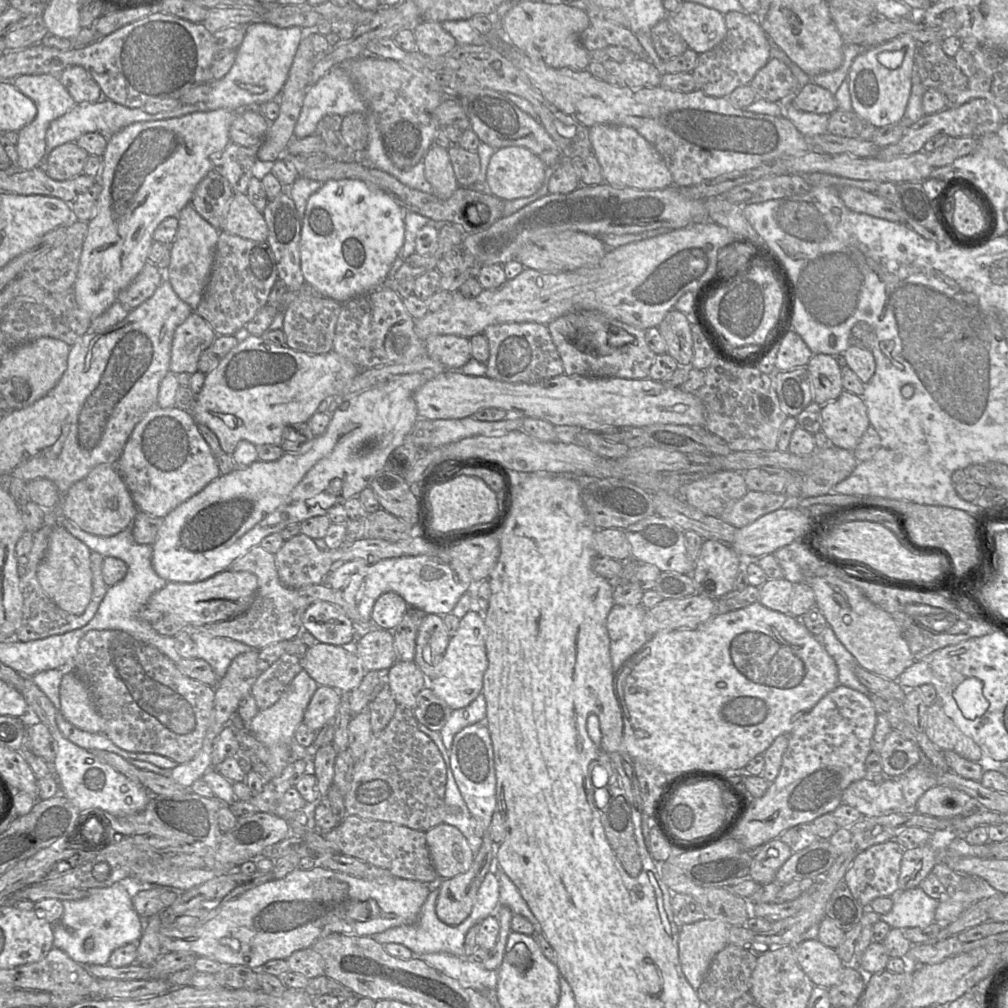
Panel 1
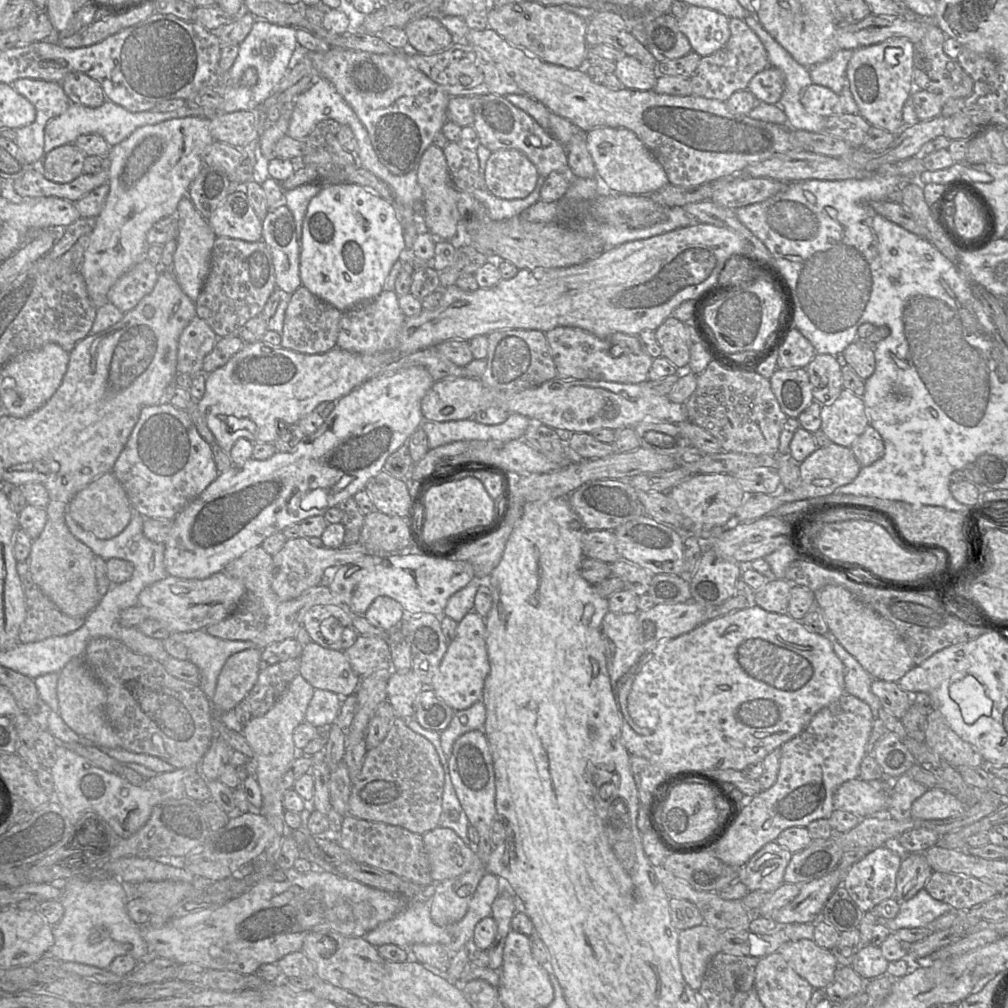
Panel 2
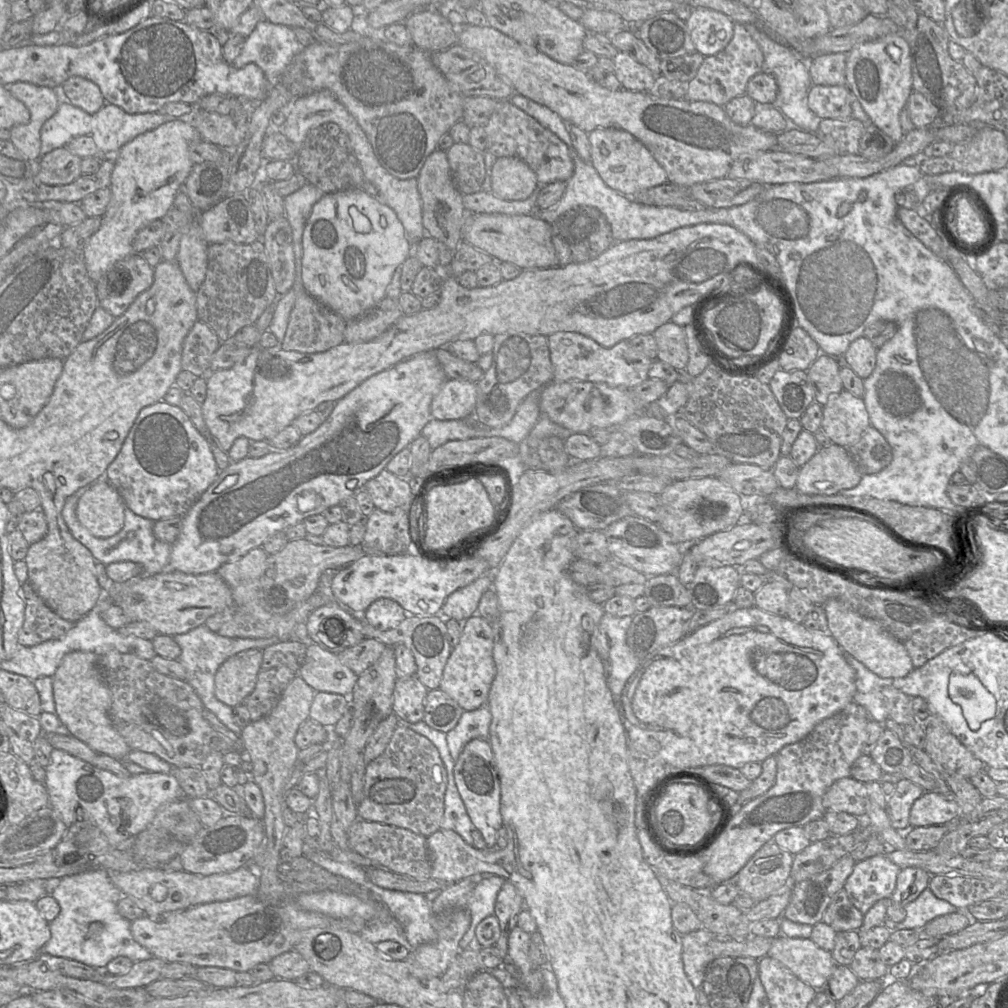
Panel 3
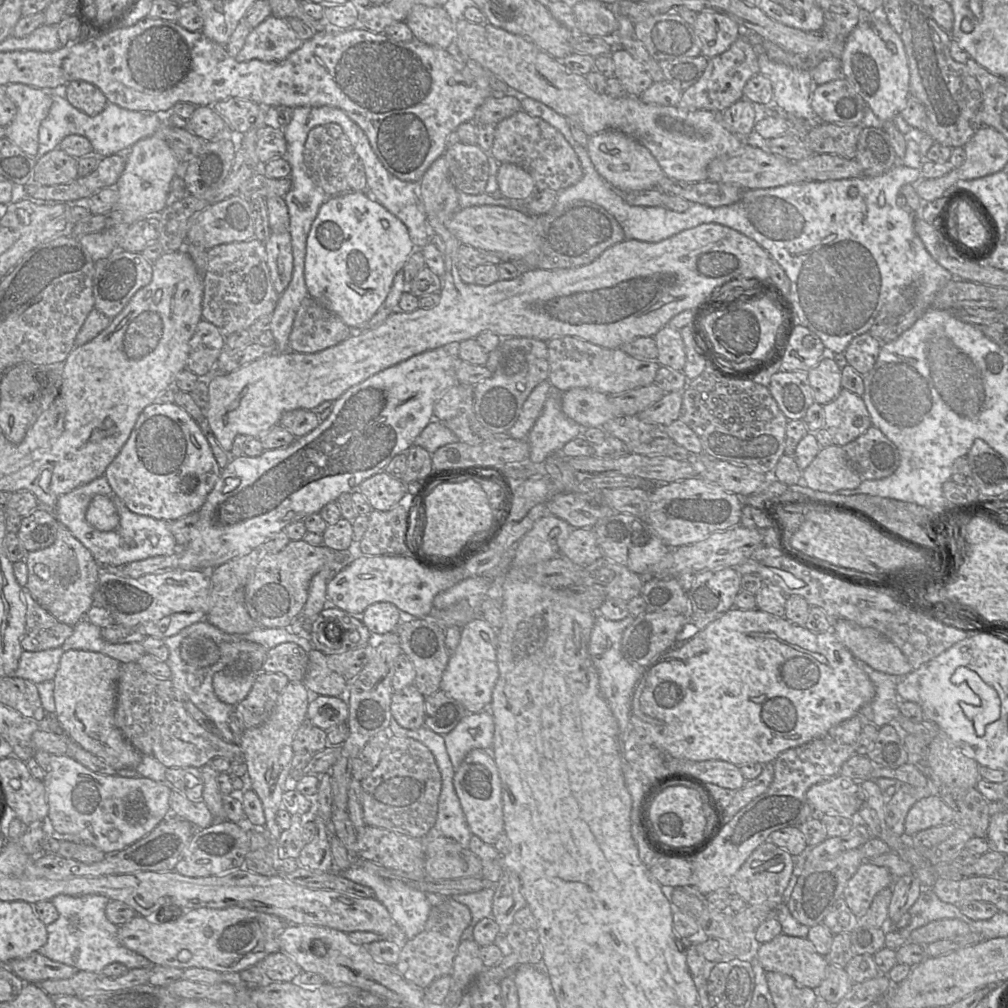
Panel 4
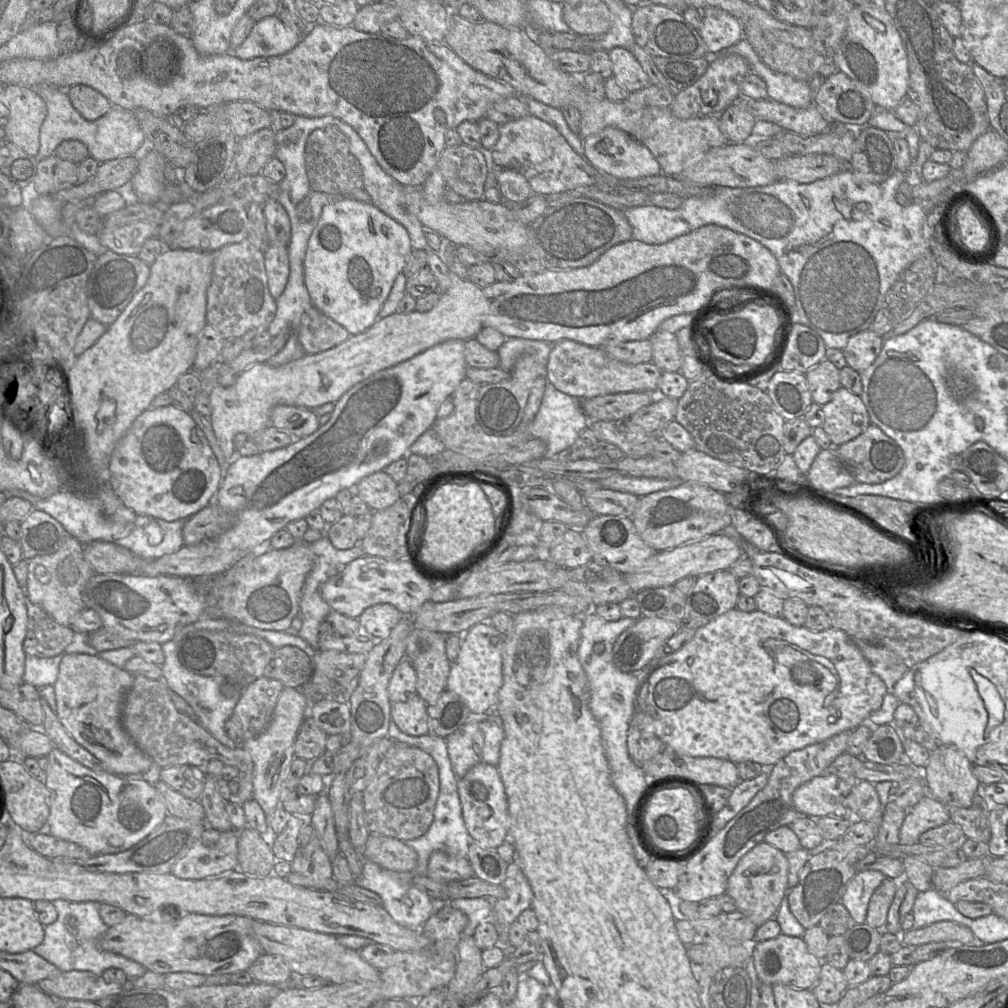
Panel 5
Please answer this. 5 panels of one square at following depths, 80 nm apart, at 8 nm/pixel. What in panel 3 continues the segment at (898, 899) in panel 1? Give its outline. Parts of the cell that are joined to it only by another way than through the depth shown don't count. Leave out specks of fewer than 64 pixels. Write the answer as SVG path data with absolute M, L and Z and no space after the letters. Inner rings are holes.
M926 888L917 899L904 907L905 919L900 923L894 923L886 918L883 926L890 931L897 930L921 930L933 919L951 913L965 913L967 909L958 909L950 903L937 898L929 888Z

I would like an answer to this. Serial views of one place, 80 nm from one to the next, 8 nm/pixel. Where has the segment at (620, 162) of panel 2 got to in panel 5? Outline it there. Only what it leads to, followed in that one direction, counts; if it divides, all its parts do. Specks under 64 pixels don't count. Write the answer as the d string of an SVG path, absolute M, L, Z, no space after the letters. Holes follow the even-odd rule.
M606 127L583 140L584 157L596 169L619 180L637 179L661 173L654 155L642 143L616 127Z

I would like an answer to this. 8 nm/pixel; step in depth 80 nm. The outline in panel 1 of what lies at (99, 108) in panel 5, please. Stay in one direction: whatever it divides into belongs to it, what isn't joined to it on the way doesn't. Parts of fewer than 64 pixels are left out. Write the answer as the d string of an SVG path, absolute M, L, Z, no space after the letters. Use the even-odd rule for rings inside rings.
M68 66L58 77L77 104L83 102L94 103L103 98L98 84L90 73L81 66Z

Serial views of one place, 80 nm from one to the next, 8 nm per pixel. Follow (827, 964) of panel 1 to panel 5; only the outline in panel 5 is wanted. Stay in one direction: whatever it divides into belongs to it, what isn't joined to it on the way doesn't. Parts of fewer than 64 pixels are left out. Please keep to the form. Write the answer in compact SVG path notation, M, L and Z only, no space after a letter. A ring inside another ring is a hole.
M780 933L777 937L756 943L752 957L759 979L768 985L785 984L796 989L810 989L820 978L822 961L812 954L802 937L787 936Z

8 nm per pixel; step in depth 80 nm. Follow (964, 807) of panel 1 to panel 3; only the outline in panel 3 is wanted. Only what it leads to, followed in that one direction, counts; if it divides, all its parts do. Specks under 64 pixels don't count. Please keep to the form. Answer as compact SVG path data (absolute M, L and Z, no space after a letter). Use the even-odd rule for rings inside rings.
M936 791L925 792L912 805L910 827L948 824L959 818L959 806Z

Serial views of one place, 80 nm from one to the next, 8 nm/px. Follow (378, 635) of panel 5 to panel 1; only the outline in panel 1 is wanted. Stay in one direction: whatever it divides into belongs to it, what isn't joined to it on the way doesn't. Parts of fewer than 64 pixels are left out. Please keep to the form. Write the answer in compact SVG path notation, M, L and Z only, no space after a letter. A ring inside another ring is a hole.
M383 593L375 601L371 622L377 628L392 631L402 621L409 609L409 605L399 594Z

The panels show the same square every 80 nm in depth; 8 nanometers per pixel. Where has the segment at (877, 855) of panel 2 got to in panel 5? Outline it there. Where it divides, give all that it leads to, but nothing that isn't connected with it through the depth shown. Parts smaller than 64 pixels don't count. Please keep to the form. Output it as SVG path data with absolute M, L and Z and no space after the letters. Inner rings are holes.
M867 870L856 872L848 882L840 902L850 913L854 923L865 924L870 899L885 879L881 872Z

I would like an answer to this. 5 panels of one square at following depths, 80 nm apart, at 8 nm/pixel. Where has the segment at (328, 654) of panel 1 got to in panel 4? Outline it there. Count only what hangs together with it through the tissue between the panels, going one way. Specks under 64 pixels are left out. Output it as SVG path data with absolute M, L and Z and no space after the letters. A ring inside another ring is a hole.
M316 648L309 653L309 665L303 683L310 692L330 697L340 697L349 682L327 665L327 656Z

